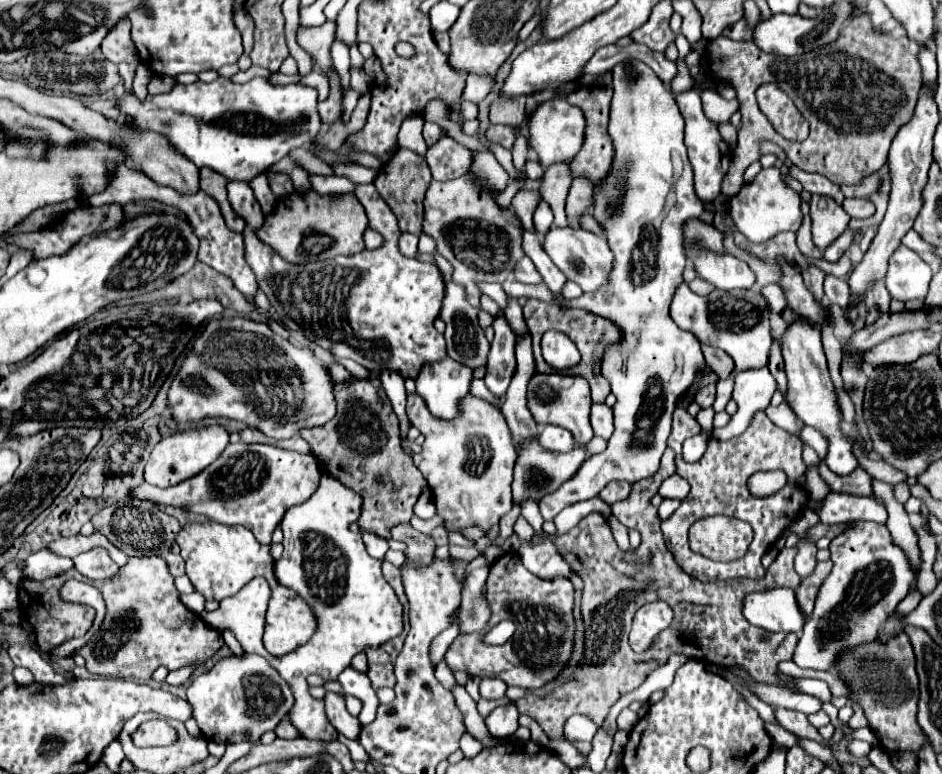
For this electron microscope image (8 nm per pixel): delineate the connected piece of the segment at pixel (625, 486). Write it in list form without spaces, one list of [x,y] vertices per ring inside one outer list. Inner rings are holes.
[[[610,481],[602,491],[600,491],[600,499],[606,501],[608,505],[614,505],[616,501],[626,499],[630,493],[630,483],[628,481]]]

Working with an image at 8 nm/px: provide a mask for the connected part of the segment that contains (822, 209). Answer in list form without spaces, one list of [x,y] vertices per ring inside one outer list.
[[[812,195],[810,217],[812,217],[812,239],[820,249],[826,249],[836,237],[840,237],[840,233],[850,223],[850,215],[842,209],[842,205],[822,195]]]

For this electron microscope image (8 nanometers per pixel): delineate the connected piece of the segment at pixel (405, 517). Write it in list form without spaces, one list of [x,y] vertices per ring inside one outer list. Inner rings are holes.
[[[376,395],[376,399],[338,399],[336,417],[322,427],[300,429],[300,435],[318,455],[320,469],[332,473],[344,485],[362,495],[364,507],[358,519],[360,527],[390,539],[390,527],[410,521],[414,505],[422,491],[428,489],[424,475],[400,447],[400,427],[392,405]]]

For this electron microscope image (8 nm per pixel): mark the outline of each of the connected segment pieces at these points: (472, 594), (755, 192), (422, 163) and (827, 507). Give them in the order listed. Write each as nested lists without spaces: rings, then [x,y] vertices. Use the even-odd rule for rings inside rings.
[[[488,567],[474,569],[466,581],[466,587],[462,589],[462,603],[460,603],[460,613],[458,613],[460,633],[482,631],[486,627],[486,621],[490,619],[488,603],[480,597],[486,577],[488,577]]]
[[[768,167],[768,169],[762,169],[752,183],[742,185],[740,193],[734,197],[734,201],[730,201],[728,213],[734,219],[736,227],[750,241],[760,243],[760,241],[774,237],[780,231],[798,231],[802,223],[800,193],[796,193],[792,187],[784,183],[778,167]]]
[[[398,149],[388,163],[384,163],[378,171],[378,177],[374,181],[378,193],[384,197],[384,201],[390,205],[394,215],[398,217],[398,225],[404,233],[420,233],[422,231],[422,215],[424,215],[424,193],[428,191],[428,185],[432,181],[428,163],[424,157],[416,155],[410,149]]]
[[[828,493],[816,509],[822,523],[848,523],[848,521],[874,521],[885,523],[887,511],[874,497],[856,497],[848,493]]]

